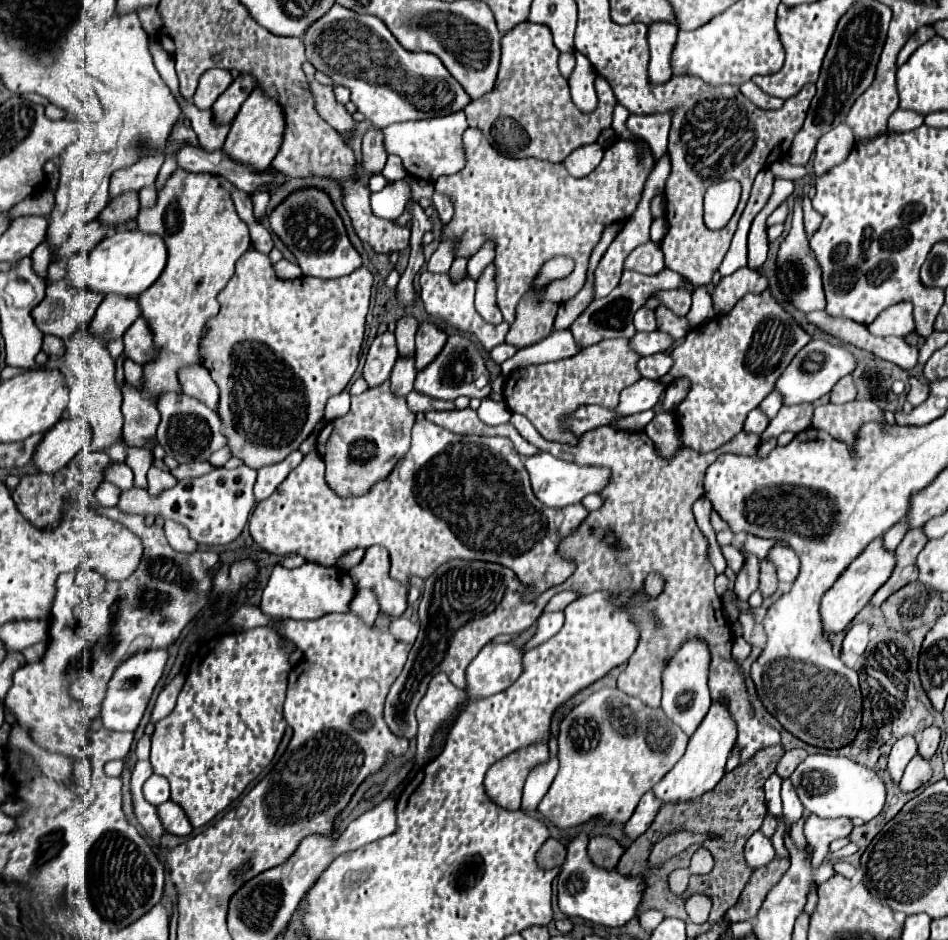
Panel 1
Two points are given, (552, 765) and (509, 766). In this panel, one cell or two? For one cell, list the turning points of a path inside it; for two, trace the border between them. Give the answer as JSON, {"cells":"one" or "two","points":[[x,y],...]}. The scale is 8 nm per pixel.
{"cells":"two","points":[[519,810],[523,788],[528,775],[534,767],[547,763],[549,758]]}

